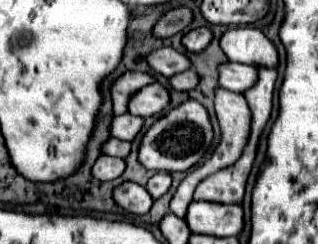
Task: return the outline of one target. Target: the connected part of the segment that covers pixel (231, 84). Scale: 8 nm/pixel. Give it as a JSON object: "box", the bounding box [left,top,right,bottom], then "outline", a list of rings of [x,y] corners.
{"box":[217,62,257,92],"outline":[[[223,62],[217,68],[219,72],[219,86],[231,92],[243,92],[251,88],[257,80],[257,68],[237,62]]]}

